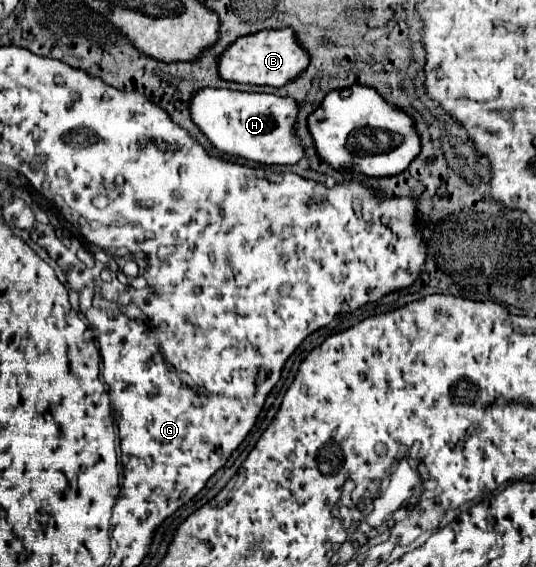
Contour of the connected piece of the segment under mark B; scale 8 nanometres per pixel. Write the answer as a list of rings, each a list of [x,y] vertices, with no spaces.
[[[265,29],[253,35],[239,37],[221,57],[219,57],[219,75],[225,81],[249,83],[249,85],[269,85],[283,87],[291,79],[299,77],[309,65],[309,53],[299,45],[295,31],[285,29]]]

